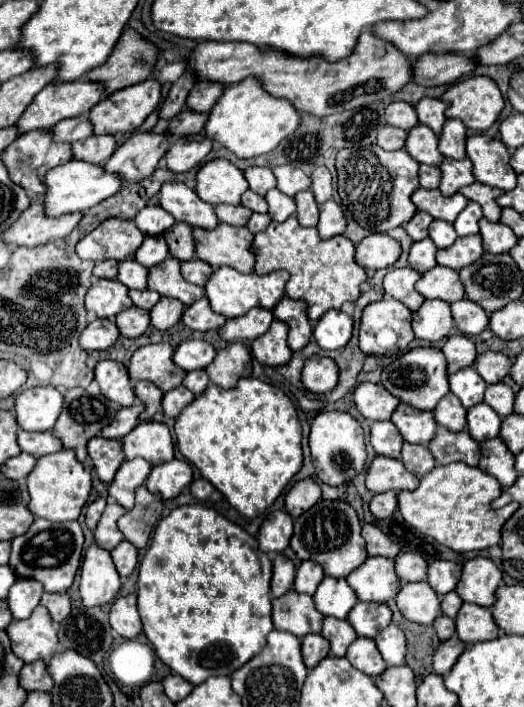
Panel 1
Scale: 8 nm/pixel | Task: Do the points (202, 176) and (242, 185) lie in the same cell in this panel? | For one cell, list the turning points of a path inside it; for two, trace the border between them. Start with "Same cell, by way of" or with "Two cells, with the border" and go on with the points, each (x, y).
Same cell, by way of (205, 178)

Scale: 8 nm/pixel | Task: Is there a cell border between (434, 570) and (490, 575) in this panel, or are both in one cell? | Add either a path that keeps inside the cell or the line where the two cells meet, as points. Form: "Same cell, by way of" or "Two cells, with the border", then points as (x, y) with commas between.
Two cells, with the border (455, 591), (457, 583), (460, 581), (462, 565)

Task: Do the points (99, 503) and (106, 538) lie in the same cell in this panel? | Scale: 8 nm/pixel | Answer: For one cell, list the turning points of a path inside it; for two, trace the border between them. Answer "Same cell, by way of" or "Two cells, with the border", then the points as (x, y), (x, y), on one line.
Two cells, with the border (94, 531), (109, 500)

